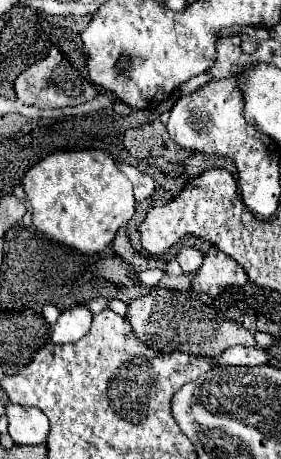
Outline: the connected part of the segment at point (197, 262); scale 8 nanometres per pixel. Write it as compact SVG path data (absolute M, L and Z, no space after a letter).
M184 247L180 253L178 253L178 263L182 267L184 273L190 273L190 271L198 271L198 267L202 265L202 253L194 247Z

